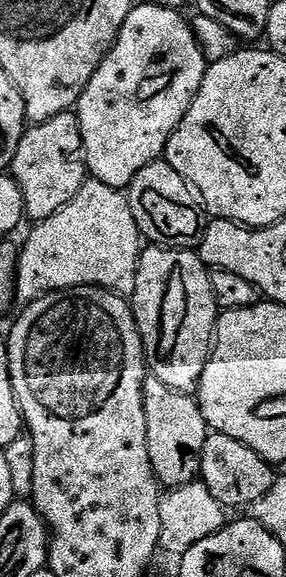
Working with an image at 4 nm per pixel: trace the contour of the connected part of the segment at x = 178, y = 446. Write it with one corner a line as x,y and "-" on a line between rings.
148,377
144,380
144,408
150,465
161,488
175,489
197,482
202,465
202,449
206,449
210,434
199,402
191,394
175,391
163,381

